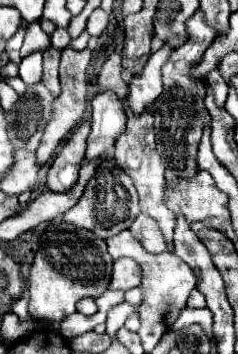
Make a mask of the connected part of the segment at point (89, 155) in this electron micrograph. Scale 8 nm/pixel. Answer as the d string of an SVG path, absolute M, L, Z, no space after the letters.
M98 93L92 99L92 131L88 137L86 159L100 159L108 155L116 139L126 129L126 113L122 101L114 93Z

